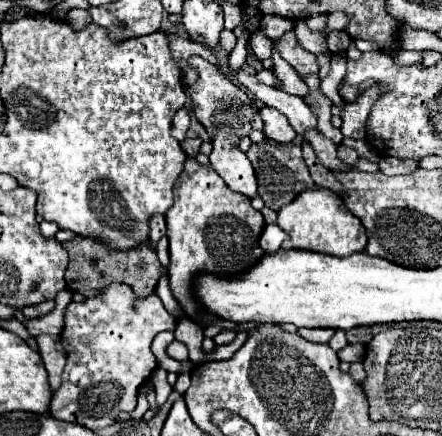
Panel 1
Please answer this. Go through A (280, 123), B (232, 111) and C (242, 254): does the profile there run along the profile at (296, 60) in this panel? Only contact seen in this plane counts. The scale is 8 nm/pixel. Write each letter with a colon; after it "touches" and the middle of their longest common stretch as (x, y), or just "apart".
A: apart
B: apart
C: apart

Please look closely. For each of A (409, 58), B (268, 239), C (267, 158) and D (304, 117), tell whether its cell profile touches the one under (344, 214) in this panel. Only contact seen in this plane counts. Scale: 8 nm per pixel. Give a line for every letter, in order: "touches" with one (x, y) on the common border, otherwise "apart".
A: apart
B: touches (284, 232)
C: touches (295, 196)
D: apart

